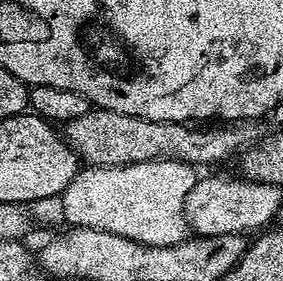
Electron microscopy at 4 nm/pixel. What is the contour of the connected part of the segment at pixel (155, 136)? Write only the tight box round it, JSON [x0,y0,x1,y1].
[62,107,261,168]

